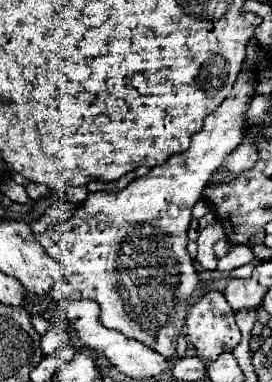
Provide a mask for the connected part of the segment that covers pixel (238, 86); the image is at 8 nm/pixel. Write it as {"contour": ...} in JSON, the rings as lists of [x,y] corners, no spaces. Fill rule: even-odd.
{"contour":[[[240,70],[240,76],[230,92],[230,96],[222,102],[222,106],[206,116],[202,132],[192,136],[190,148],[182,154],[168,158],[164,164],[152,168],[148,176],[134,180],[122,192],[94,192],[80,204],[72,218],[66,222],[38,234],[36,240],[44,246],[44,250],[54,256],[66,270],[64,282],[58,282],[52,290],[56,300],[94,300],[100,306],[100,322],[110,328],[122,332],[126,338],[140,340],[152,350],[160,352],[166,358],[172,358],[176,352],[176,340],[188,316],[188,302],[192,292],[198,286],[198,272],[194,262],[186,252],[188,244],[188,226],[192,220],[192,206],[202,196],[210,176],[224,162],[224,158],[242,142],[246,132],[246,110],[248,100],[252,100],[256,92],[256,70]]]}

